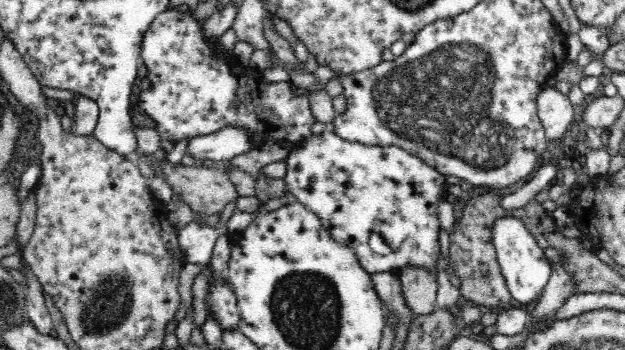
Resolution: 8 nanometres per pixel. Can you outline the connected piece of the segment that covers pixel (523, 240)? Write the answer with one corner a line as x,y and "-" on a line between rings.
504,216
494,220
492,224
492,241
496,248
496,259
511,298
522,305
529,304
537,296
540,296
552,271
535,236
531,234
529,227
521,219

